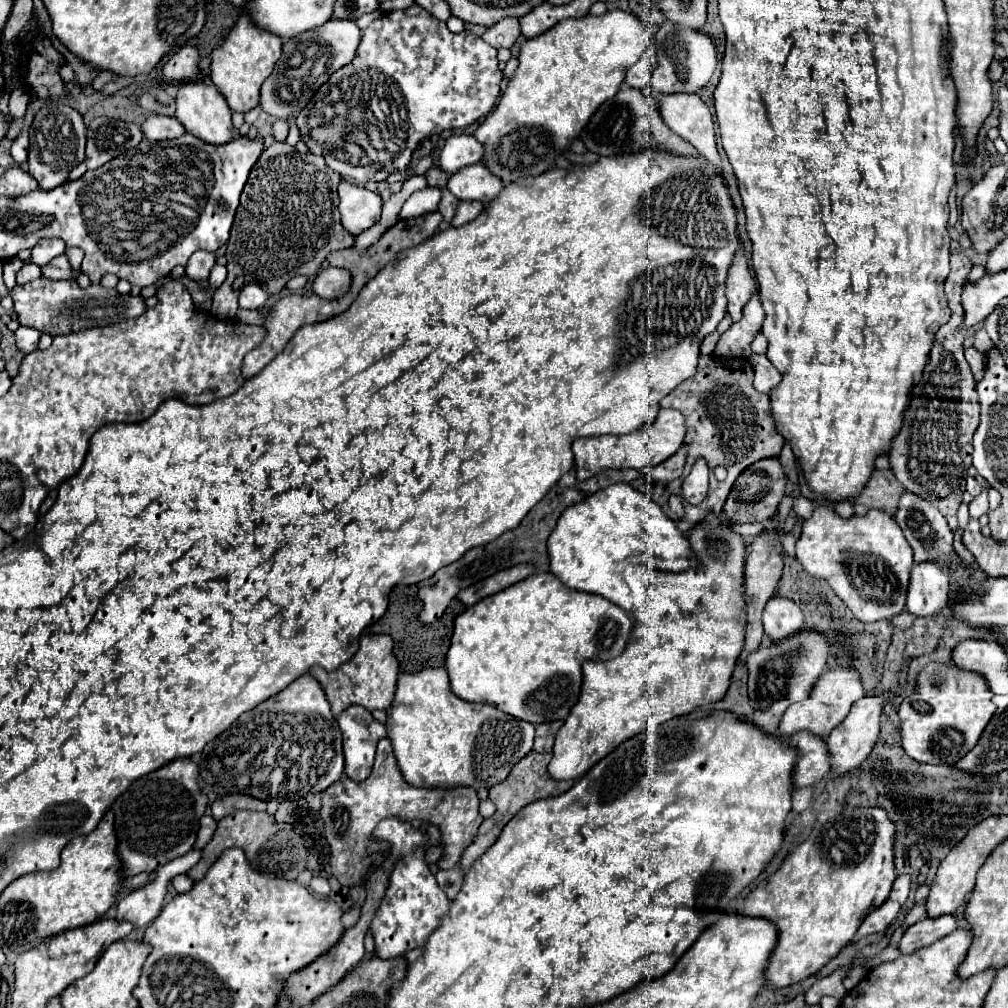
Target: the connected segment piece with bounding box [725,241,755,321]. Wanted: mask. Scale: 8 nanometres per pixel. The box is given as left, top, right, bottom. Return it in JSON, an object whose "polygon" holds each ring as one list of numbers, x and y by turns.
{"polygon":[[741,241,741,247,737,249,735,259,733,259,733,267,729,267,729,275,727,275,725,283,727,283,725,295,729,301,727,311,733,317,733,321,739,321,745,303,755,293,755,281,753,281,749,267,747,267,747,259,743,253,743,241]]}

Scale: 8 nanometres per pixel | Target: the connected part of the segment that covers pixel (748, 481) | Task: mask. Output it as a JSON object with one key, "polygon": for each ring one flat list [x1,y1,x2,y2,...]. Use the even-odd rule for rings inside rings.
{"polygon":[[773,457,773,459,759,459,759,463,753,463,749,465,735,481,729,497,727,497,727,503,723,509,725,515,735,521,735,523,755,523,755,521,765,521,765,519,771,519,775,513,777,513,777,507,785,495,785,487,787,487,789,479,783,471,783,465,779,461,779,457]]}

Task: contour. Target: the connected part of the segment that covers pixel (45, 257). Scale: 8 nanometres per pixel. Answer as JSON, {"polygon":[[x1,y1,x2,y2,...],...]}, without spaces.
{"polygon":[[41,239,31,251,31,261,43,267,45,263,49,263,53,257,61,253,65,253,65,243,61,239]]}

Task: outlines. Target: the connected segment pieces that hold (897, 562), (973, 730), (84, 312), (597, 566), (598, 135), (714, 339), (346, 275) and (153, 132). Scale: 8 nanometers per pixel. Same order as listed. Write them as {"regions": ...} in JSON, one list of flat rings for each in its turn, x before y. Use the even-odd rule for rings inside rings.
{"regions":[[[819,505,815,507,813,515,803,523,803,531,795,547,797,547,797,559,803,565,803,569,813,577,823,577,859,621,873,623,881,619,891,619,893,615,905,609,905,595,907,595,909,571,913,565,913,551,907,539,903,537,901,527,897,527,897,521,889,513,879,509,869,509,867,515,863,517,853,515,843,519,839,513,833,511,831,505]],[[929,663,917,677,917,691,911,697,905,697,899,707,905,753,915,761,929,765,957,763,957,759,977,745,993,717,995,705,991,699,993,693,981,675,963,671,955,665],[955,731,963,735,963,743,953,743]],[[41,277,27,285,15,285,9,295,13,297,21,325,33,327,41,333,49,333,53,337,87,327,105,327,125,319,137,319,147,311,145,299,141,295,137,297,121,295,117,289,107,289,101,285,89,285,83,289,77,285,77,281,69,281,69,279,55,281]],[[615,483,607,489,585,495,581,503,573,503,561,513,547,539,549,569,569,589,603,595,621,609,631,611,631,593,627,583,621,579,621,573,617,573,621,565,617,563,617,541,641,543,635,553,643,555,649,551,649,557,637,555,637,559,647,561,647,565,659,571,685,571,697,563,687,537,675,527,673,519,669,519,647,495,635,491,629,483]],[[621,89,613,99,605,101,595,111,595,115,591,117,591,121,587,123,587,127,583,129,579,137,589,151,605,155,605,157,655,149,655,151,669,151,671,155,677,155,677,157,705,161,705,157,693,145,689,145,679,135,673,135,673,131,663,123,655,99,643,95,639,89]],[[717,331,707,335,700,345,700,353,704,355,712,355,717,342,719,341,721,334]],[[325,267,313,281,315,295,323,299,337,299,345,295,351,287,351,273,347,269,337,267]],[[151,115,143,125,141,131,145,139,149,141,165,141,165,139,177,139,185,133,183,125,175,117,163,117,163,115]]]}

